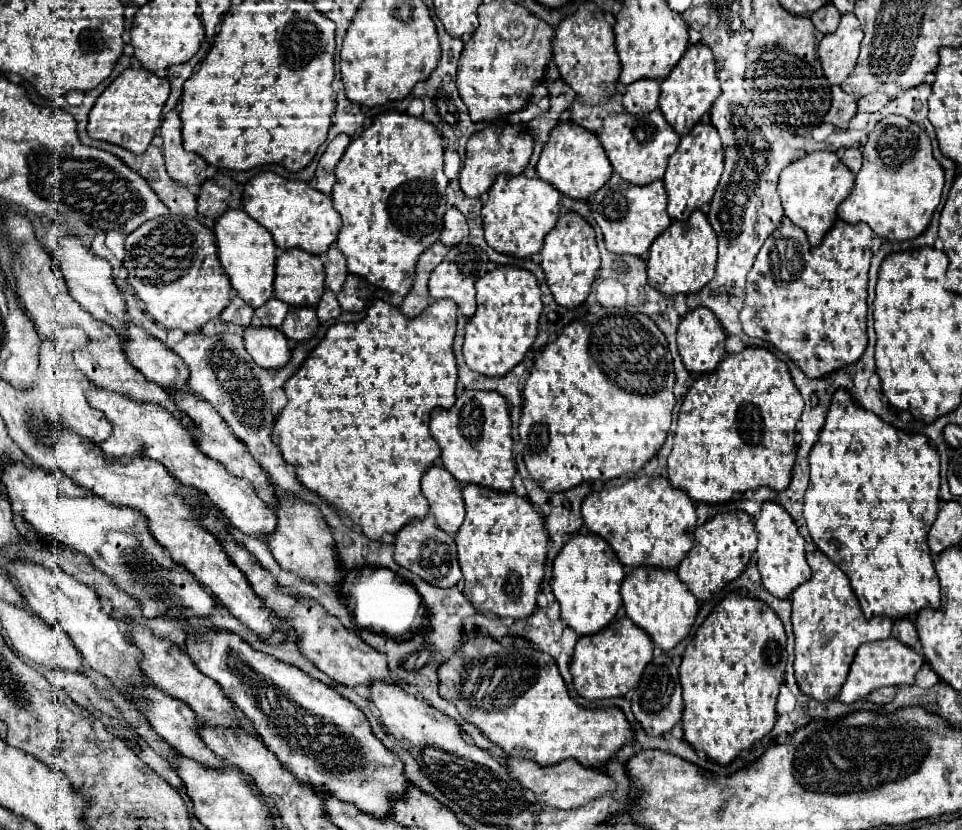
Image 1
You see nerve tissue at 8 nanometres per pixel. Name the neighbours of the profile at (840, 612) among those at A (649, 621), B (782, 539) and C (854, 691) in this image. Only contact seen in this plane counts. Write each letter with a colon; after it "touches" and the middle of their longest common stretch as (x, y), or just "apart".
A: apart
B: touches (810, 570)
C: touches (853, 658)

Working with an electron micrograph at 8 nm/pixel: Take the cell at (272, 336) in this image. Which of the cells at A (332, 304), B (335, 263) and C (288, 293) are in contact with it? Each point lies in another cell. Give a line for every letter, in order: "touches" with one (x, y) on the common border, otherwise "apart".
A: apart
B: apart
C: apart

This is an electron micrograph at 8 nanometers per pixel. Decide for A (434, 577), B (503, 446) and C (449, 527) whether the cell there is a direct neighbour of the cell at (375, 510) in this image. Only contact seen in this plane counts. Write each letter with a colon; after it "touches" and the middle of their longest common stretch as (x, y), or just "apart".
A: touches (411, 521)
B: touches (429, 426)
C: touches (421, 488)

